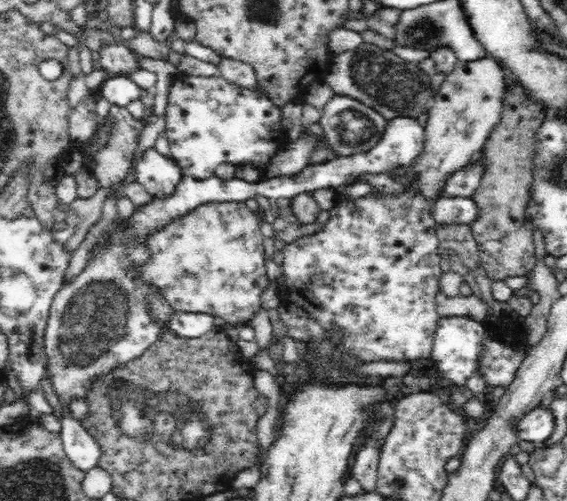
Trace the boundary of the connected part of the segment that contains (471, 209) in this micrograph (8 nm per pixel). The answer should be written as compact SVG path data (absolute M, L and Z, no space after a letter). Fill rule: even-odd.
M438 198L432 204L432 217L438 224L467 224L478 218L478 207L471 198Z

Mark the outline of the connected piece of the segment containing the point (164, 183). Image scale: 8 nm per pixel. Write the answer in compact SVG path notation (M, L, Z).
M148 149L136 162L137 182L151 195L170 196L179 180L184 176L177 162L158 154L155 149Z

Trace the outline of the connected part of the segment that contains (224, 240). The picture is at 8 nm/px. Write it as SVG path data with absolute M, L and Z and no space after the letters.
M218 202L202 204L197 207L190 215L184 216L182 219L174 220L168 227L161 228L152 235L152 239L148 243L152 259L149 260L141 272L144 273L146 280L153 281L160 289L159 293L168 301L168 304L174 311L193 312L193 313L210 313L213 317L222 317L226 323L241 324L247 323L255 314L262 310L262 292L270 286L266 266L264 266L264 235L260 231L260 221L257 214L251 212L244 203Z

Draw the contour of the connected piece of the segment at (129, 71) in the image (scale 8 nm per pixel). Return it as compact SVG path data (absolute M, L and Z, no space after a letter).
M112 41L104 43L99 48L99 55L99 62L111 76L129 77L141 69L134 59L136 55L124 44L112 43Z

